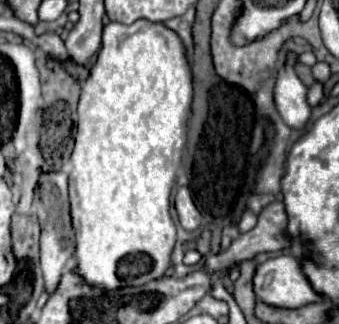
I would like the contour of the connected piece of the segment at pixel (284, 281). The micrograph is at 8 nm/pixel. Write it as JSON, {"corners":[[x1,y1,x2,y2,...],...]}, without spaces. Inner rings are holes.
{"corners":[[280,254,262,262,254,276,254,290,258,300,278,308,300,308,322,300,310,288,292,254]]}

